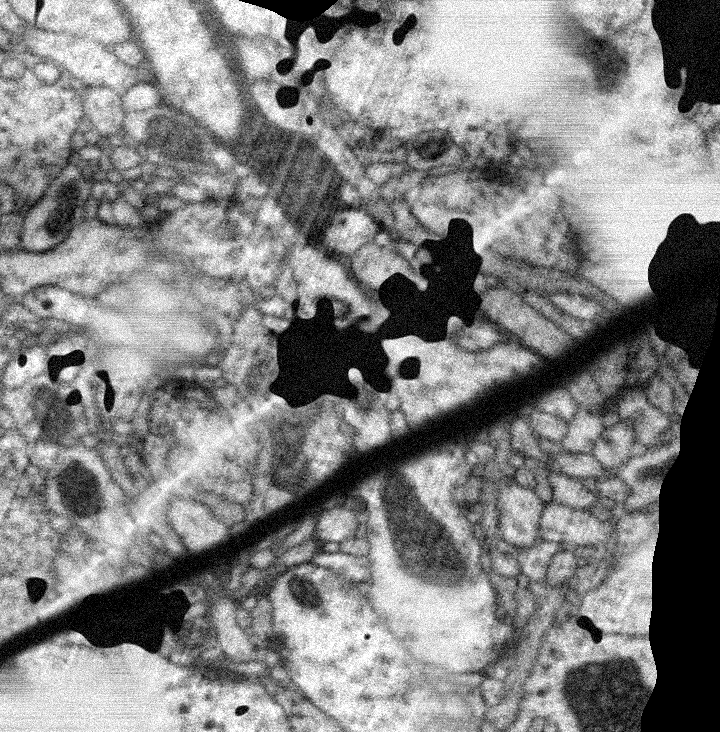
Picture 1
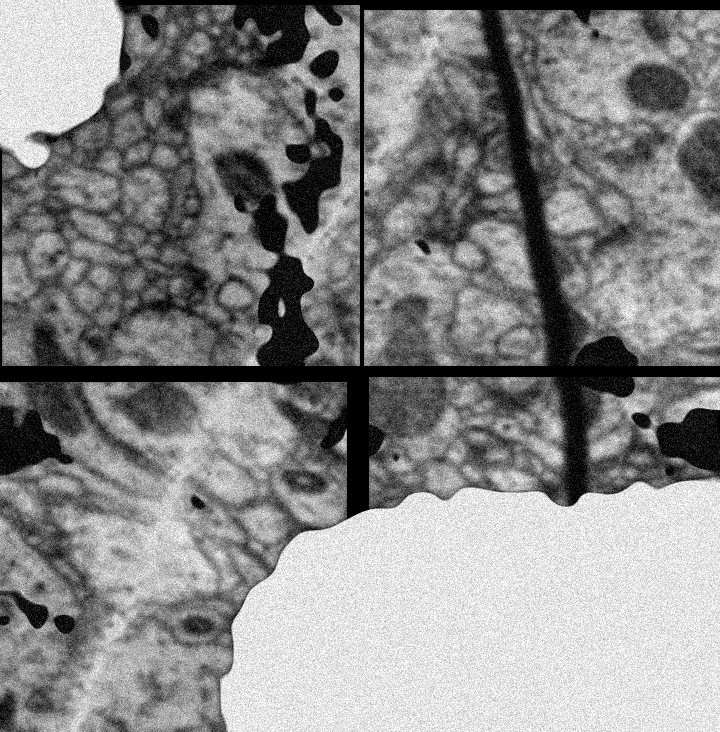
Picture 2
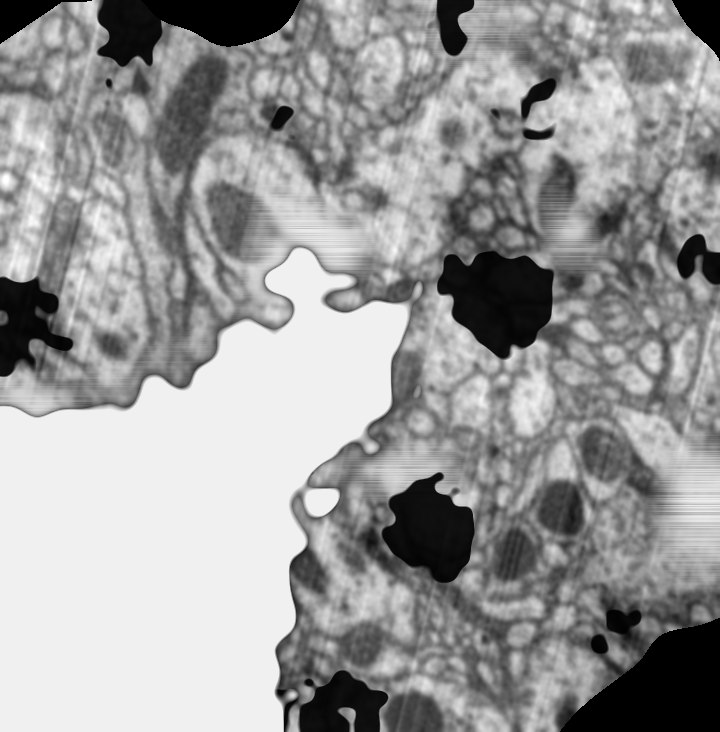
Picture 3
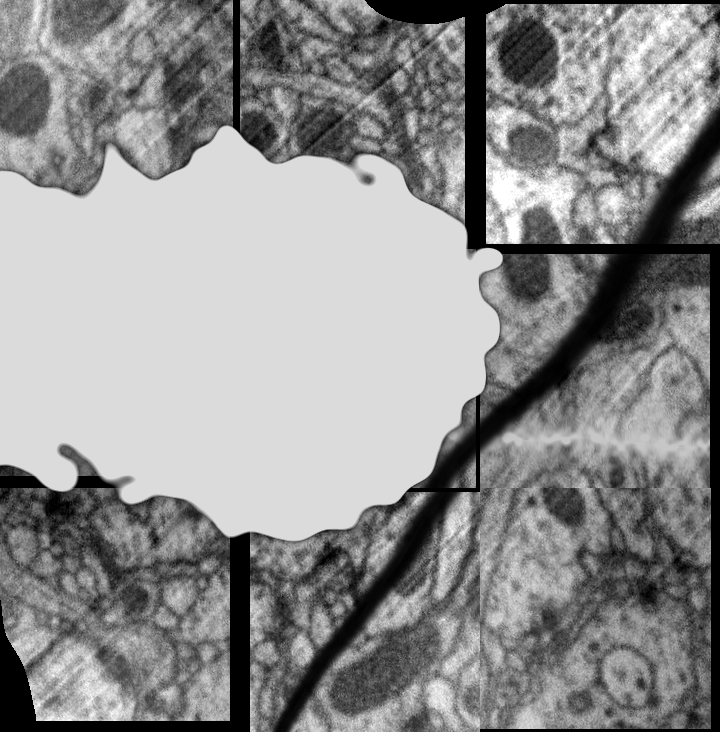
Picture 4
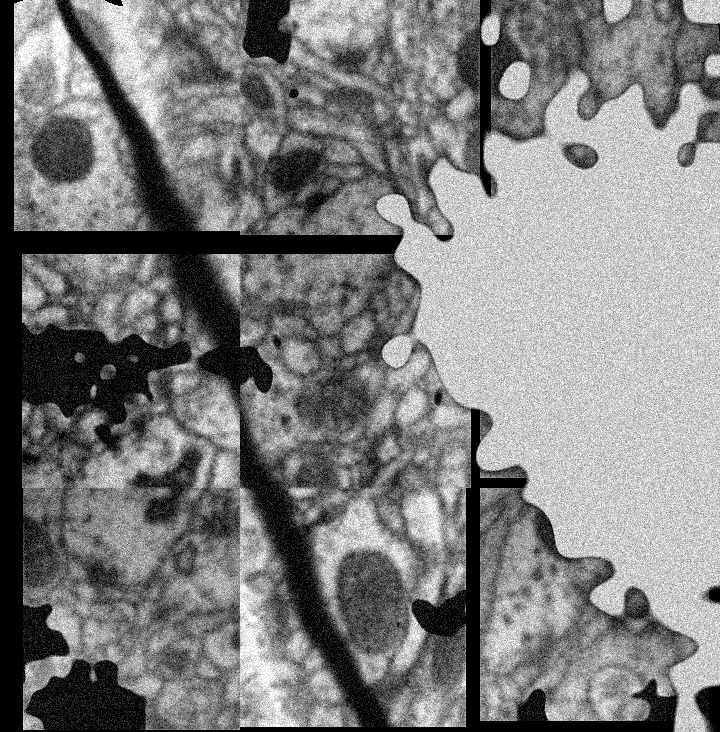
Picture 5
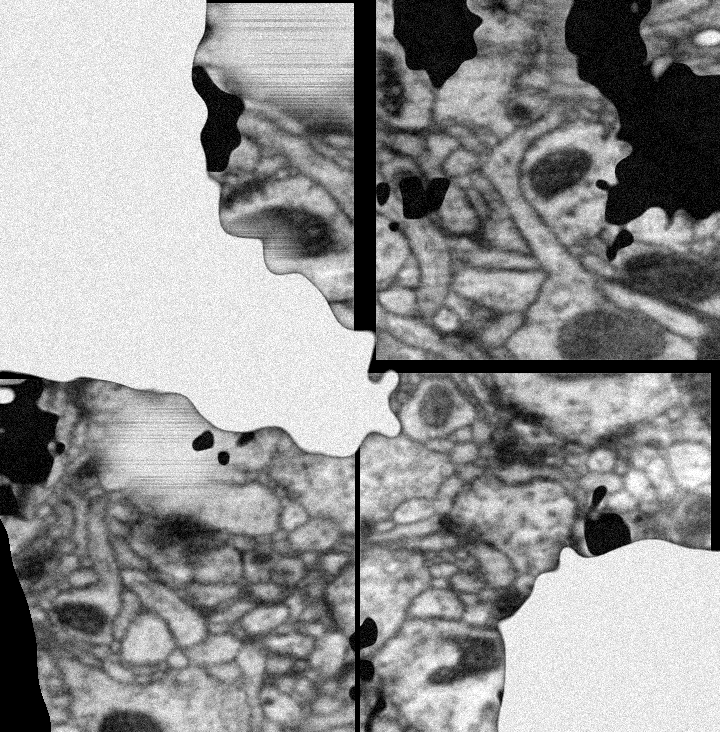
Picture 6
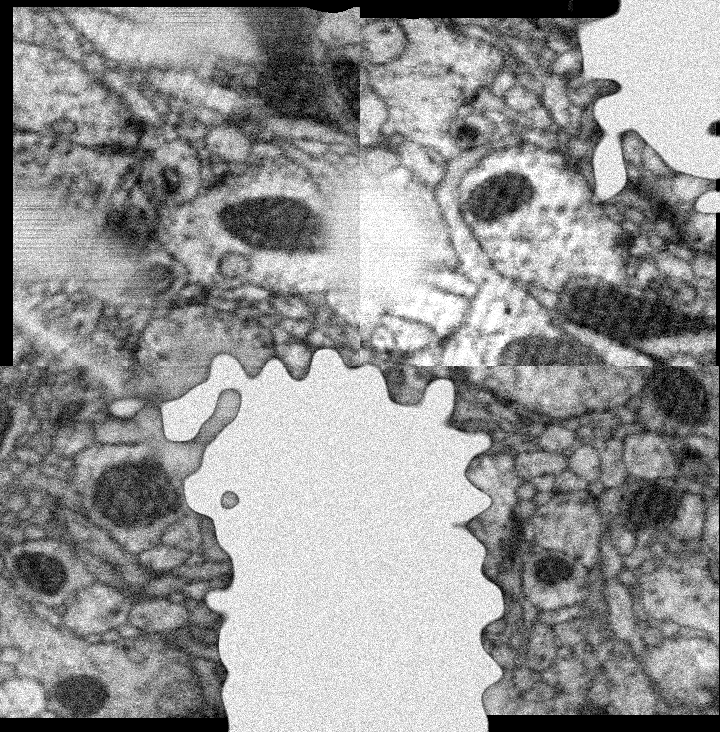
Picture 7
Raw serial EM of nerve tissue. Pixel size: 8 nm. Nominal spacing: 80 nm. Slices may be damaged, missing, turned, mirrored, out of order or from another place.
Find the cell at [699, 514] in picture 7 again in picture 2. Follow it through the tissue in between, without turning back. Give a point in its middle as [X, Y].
[46, 256]

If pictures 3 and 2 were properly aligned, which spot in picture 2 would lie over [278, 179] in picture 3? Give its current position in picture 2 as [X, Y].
[164, 339]

